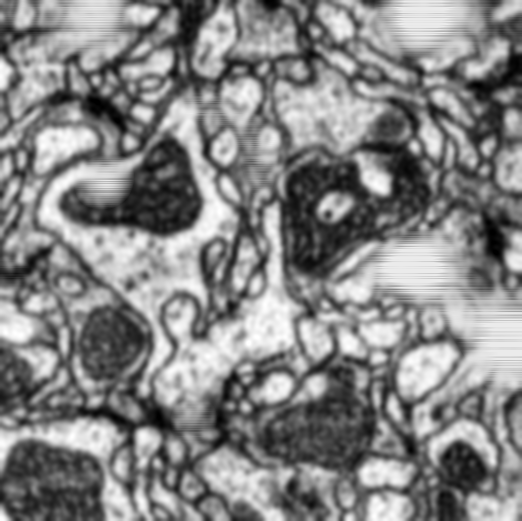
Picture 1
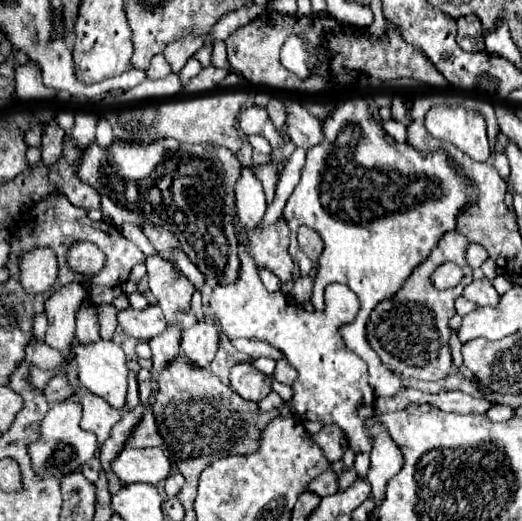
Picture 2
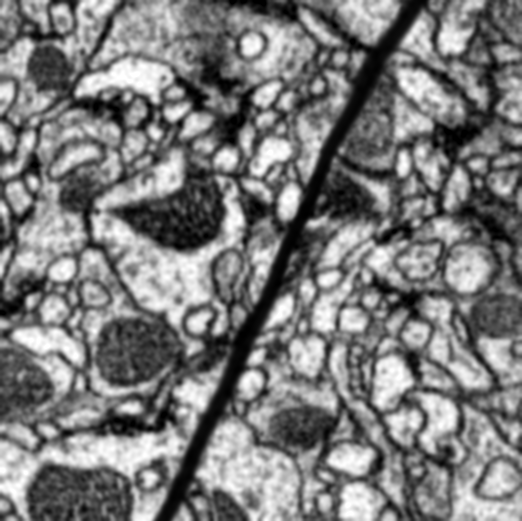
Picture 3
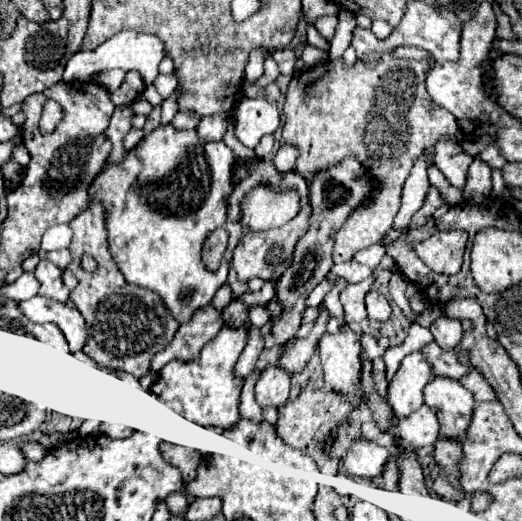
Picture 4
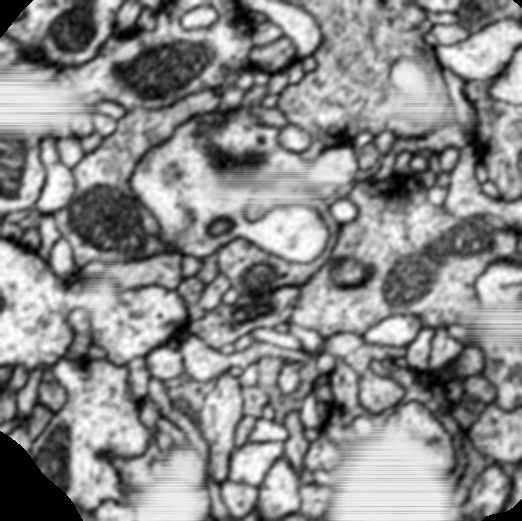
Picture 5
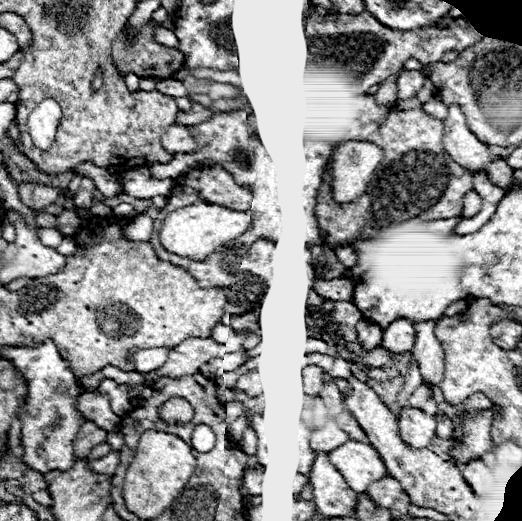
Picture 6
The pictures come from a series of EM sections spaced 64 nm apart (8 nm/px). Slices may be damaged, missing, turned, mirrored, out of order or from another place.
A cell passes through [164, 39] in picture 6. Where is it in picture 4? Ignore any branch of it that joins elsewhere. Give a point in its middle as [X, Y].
[110, 79]

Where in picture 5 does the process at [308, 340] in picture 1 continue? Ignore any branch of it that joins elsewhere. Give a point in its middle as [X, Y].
[222, 409]

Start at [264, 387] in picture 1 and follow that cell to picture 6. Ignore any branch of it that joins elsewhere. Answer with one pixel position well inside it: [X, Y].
[399, 337]

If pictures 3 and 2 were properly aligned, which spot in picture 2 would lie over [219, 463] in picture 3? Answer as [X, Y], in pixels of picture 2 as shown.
[282, 466]

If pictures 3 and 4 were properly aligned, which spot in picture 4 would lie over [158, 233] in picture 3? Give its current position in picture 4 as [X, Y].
[148, 202]

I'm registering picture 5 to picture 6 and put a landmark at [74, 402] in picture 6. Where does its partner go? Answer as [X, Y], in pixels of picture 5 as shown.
[476, 349]

